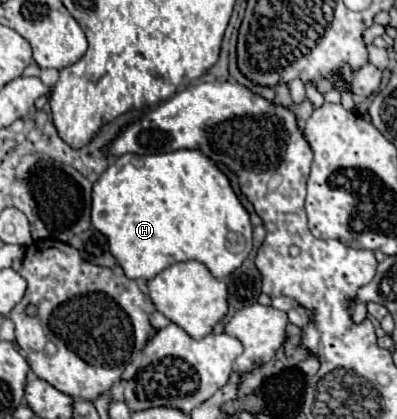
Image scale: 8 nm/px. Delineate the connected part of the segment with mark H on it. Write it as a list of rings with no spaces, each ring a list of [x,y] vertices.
[[[179,149],[159,155],[125,153],[117,157],[93,185],[91,223],[109,237],[111,255],[119,261],[129,279],[153,279],[169,265],[189,259],[205,263],[217,279],[223,279],[241,265],[253,247],[249,213],[233,191],[229,177],[213,159],[197,149]]]

